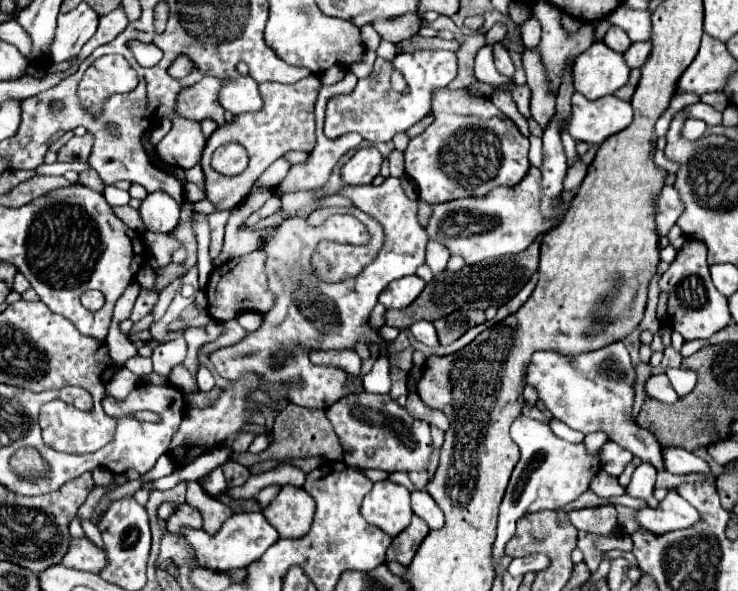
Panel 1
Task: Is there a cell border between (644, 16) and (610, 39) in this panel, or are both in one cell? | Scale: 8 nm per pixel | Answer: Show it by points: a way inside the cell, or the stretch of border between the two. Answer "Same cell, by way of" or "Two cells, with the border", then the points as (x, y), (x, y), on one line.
Two cells, with the border (611, 26), (618, 26), (624, 29), (624, 31), (628, 34), (628, 37), (630, 37), (630, 39), (633, 42)

